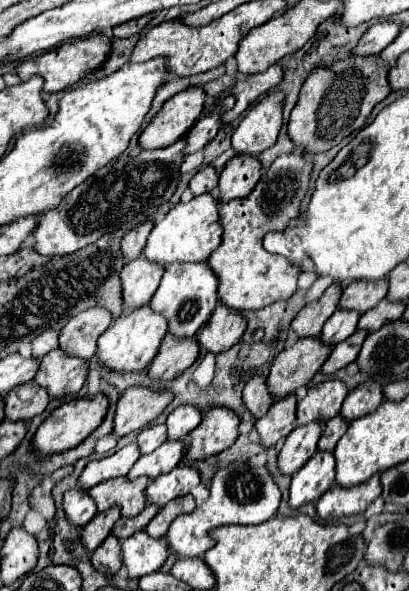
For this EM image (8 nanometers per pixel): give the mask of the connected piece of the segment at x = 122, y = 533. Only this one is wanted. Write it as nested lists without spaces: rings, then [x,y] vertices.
[[[146,506],[136,518],[120,518],[120,520],[114,524],[112,534],[122,542],[122,540],[126,540],[128,536],[132,536],[132,534],[136,534],[138,530],[142,530],[142,528],[150,522],[150,518],[156,516],[156,512],[158,512],[158,506]]]

